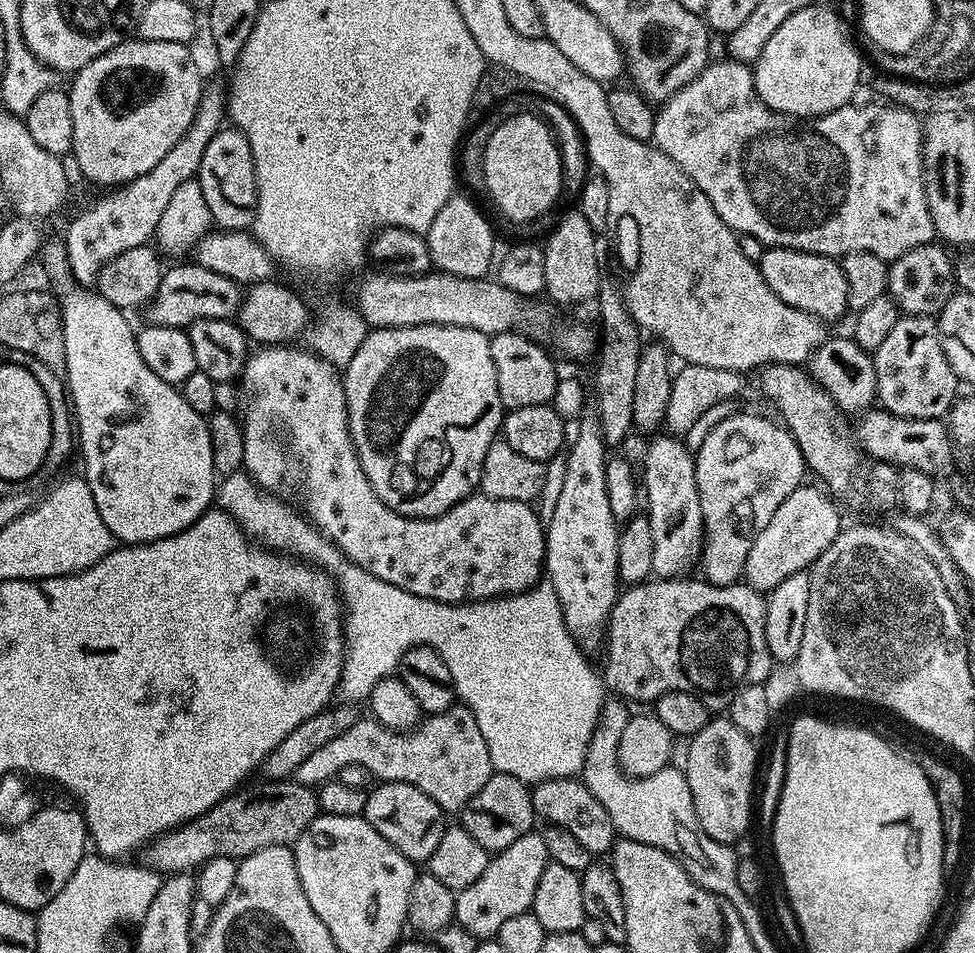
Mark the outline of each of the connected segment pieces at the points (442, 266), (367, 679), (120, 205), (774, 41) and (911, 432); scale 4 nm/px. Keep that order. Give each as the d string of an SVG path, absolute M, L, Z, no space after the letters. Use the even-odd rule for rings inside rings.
M453 194L446 202L446 206L442 206L442 210L438 210L434 222L429 226L426 233L428 249L433 265L439 271L478 280L487 277L494 264L494 256L492 260L492 228L488 225L487 218L480 213L479 206L474 201L467 200L466 197L460 195Z
M243 470L223 477L218 484L219 507L239 522L240 529L249 538L269 550L323 568L335 580L342 597L344 621L344 669L338 689L341 701L367 701L374 686L399 669L408 651L412 648L433 648L442 662L446 662L446 670L450 670L457 697L474 714L478 730L482 730L482 738L486 738L486 750L490 750L495 771L510 774L529 786L541 784L544 780L576 778L583 773L586 750L606 699L606 689L601 673L588 665L589 657L572 639L564 621L564 608L552 583L541 582L512 596L470 600L463 604L443 604L422 598L390 582L382 582L382 578L374 578L374 574L347 560L340 549L315 528L303 511L296 509L295 512L280 500L283 499L279 495L259 488Z
M212 82L201 89L198 110L192 119L186 134L171 148L162 162L153 170L121 185L92 206L82 211L68 226L66 238L63 239L67 252L67 261L77 283L93 285L100 274L100 269L118 254L126 250L148 244L155 235L158 221L182 182L193 179L200 171L202 155L210 144L213 134L219 132L226 118L226 92L221 86Z
M814 2L810 7L790 14L790 18L786 18L786 22L782 22L782 26L778 26L778 30L774 30L774 34L770 37L770 42L766 42L762 54L754 61L754 75L756 77L756 93L758 93L762 102L766 102L766 106L770 106L770 110L786 114L790 118L825 116L827 112L833 112L834 110L845 107L851 101L848 99L855 94L856 87L860 84L860 52L852 45L851 38L844 33L844 24L840 21L839 14L832 8L823 8L820 2Z
M881 408L865 411L856 425L857 443L861 449L885 463L922 470L938 476L940 472L951 469L953 465L952 442L947 425L941 420L910 420L896 417Z

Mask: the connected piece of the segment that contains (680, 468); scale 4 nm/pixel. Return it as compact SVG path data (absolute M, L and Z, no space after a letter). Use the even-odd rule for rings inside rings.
M660 434L648 445L648 453L642 465L642 496L648 499L646 519L650 522L650 534L654 538L653 573L660 578L680 578L692 568L692 563L702 556L704 542L704 519L702 518L702 502L698 498L698 482L696 481L696 457L693 449L684 445L683 439L671 434Z

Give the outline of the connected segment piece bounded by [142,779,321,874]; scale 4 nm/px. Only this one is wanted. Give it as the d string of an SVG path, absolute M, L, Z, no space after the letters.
M291 779L263 783L257 788L245 787L243 790L237 790L210 810L206 810L206 814L194 818L189 824L183 824L173 832L157 836L143 849L143 863L161 874L184 874L189 870L199 869L200 865L210 858L225 856L239 862L258 850L266 850L266 846L295 845L296 839L314 823L317 816L321 815L319 795L309 785L297 784Z

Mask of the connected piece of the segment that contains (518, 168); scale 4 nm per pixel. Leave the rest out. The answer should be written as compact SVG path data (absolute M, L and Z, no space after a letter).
M525 110L521 116L504 120L493 132L487 133L484 158L484 187L486 195L508 220L524 224L536 220L552 208L560 196L560 187L566 184L560 147L555 135L539 115Z

